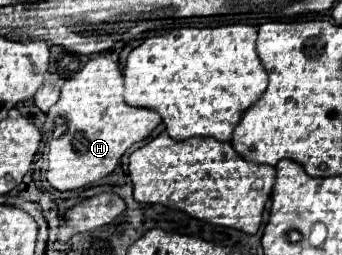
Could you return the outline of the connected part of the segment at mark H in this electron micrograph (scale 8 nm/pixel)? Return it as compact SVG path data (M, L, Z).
M98 54L90 58L78 74L64 82L60 100L46 114L42 126L48 144L46 180L60 192L92 186L114 172L122 154L132 144L148 138L160 122L162 118L158 112L132 108L124 102L122 72L110 56Z

